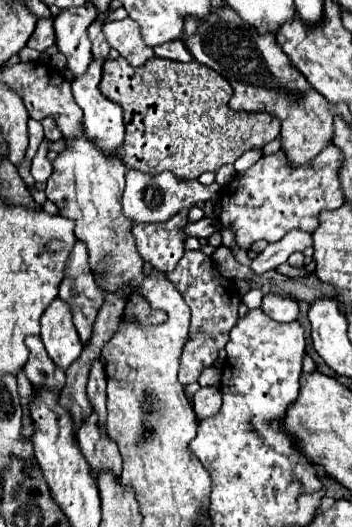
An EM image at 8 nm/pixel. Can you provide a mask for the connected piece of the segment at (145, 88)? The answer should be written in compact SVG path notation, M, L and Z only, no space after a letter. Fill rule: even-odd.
M152 57L142 67L132 67L126 59L106 59L102 67L100 93L116 101L124 109L126 139L124 139L124 157L122 163L128 169L142 173L162 173L172 171L178 179L198 179L202 173L216 173L222 165L234 163L242 153L250 149L262 149L266 143L274 141L280 133L280 121L270 113L236 113L228 107L232 97L232 87L220 87L220 79L214 69L190 61L178 63L170 59Z

